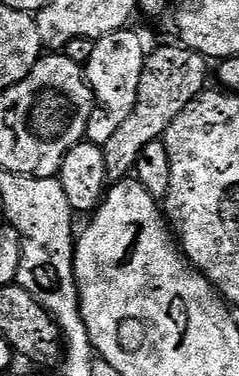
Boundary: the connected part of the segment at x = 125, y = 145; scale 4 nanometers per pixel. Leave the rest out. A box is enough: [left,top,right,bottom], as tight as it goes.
[102,45,208,181]

